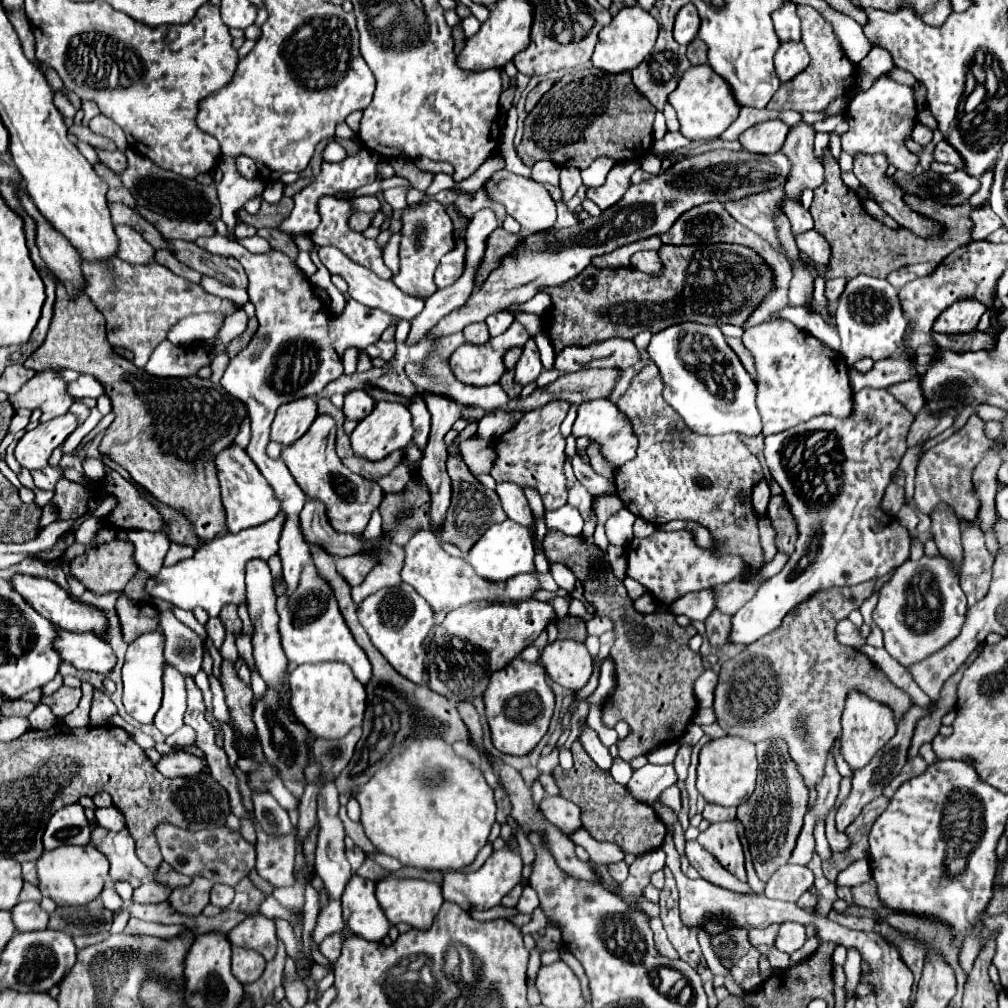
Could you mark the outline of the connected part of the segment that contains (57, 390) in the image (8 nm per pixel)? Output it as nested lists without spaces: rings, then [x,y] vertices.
[[[42,371],[32,377],[16,395],[18,407],[42,409],[40,421],[50,421],[68,413],[74,399],[66,393],[66,383],[54,371]]]

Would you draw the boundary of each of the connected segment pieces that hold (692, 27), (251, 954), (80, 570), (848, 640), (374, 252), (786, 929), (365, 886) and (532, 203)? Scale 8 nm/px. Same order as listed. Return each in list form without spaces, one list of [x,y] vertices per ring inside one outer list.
[[[692,3],[684,5],[674,21],[674,39],[680,45],[688,45],[692,39],[696,39],[700,27],[700,17],[696,13],[696,7]]]
[[[232,947],[232,973],[240,979],[242,985],[260,979],[264,965],[266,961],[258,951],[244,949],[244,947]]]
[[[114,539],[110,543],[88,549],[70,561],[72,575],[76,575],[86,589],[94,593],[122,591],[138,571],[134,559],[134,545],[128,539]]]
[[[844,619],[836,625],[836,639],[844,645],[854,647],[854,649],[860,649],[866,643],[864,637],[860,637],[860,631],[848,619]]]
[[[322,197],[320,199],[320,205],[318,205],[318,211],[320,211],[320,225],[316,229],[316,233],[310,235],[310,239],[314,241],[314,245],[322,247],[322,245],[332,245],[332,247],[338,247],[340,251],[346,251],[348,257],[352,261],[356,261],[358,265],[374,271],[380,279],[390,279],[392,277],[392,271],[384,265],[382,261],[382,249],[376,245],[376,241],[372,239],[364,239],[362,233],[354,233],[350,227],[348,227],[348,217],[352,215],[352,211],[364,211],[364,209],[378,209],[378,197],[356,197],[352,201],[342,201],[342,199],[336,199],[336,197]]]
[[[782,923],[778,937],[776,937],[776,949],[784,951],[784,953],[794,953],[796,949],[800,949],[806,941],[806,929],[804,925],[798,923]]]
[[[352,875],[342,895],[342,909],[344,921],[354,935],[368,941],[382,941],[388,935],[390,921],[376,901],[374,887],[374,881]]]
[[[506,169],[498,171],[492,181],[498,187],[498,197],[488,199],[504,205],[506,213],[522,225],[524,233],[546,231],[554,225],[556,205],[544,185],[536,185],[532,179]]]

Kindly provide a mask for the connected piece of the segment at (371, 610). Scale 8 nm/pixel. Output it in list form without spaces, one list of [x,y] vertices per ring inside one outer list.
[[[406,583],[400,587],[386,587],[380,589],[372,595],[368,595],[360,605],[358,605],[358,619],[362,627],[366,629],[370,641],[374,647],[386,657],[386,661],[406,679],[414,683],[424,681],[424,639],[434,627],[434,613],[430,605]]]

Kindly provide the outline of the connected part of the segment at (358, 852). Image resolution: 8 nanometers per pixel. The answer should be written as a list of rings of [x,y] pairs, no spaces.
[[[354,847],[354,849],[348,849],[346,851],[346,855],[348,855],[348,861],[350,861],[350,865],[352,865],[352,873],[356,873],[356,869],[364,863],[364,859],[366,859],[366,855],[364,855],[364,851],[360,849],[360,847]]]

